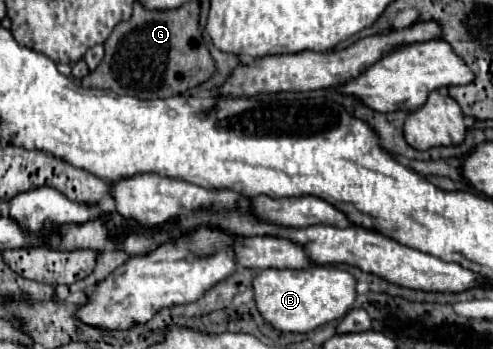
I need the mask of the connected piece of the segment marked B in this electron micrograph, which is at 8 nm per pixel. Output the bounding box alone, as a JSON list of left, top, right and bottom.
[254,265,356,333]

